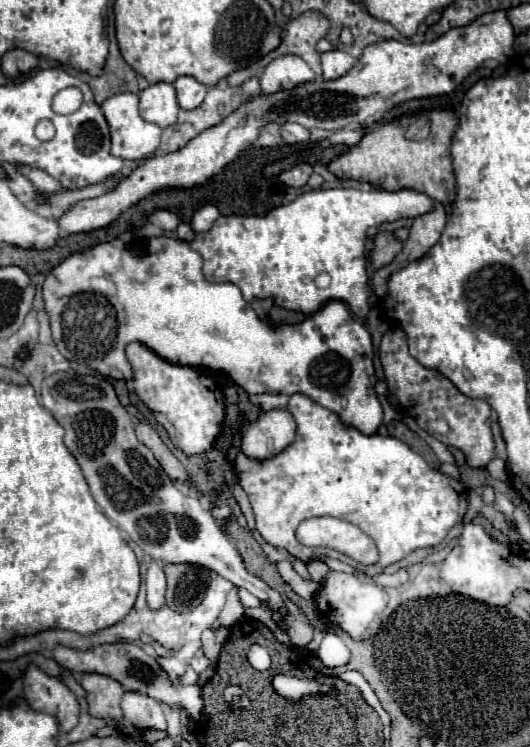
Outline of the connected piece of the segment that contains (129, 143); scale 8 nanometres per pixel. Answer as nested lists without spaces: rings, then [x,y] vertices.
[[[124,92],[124,94],[116,94],[112,98],[108,98],[102,104],[102,112],[108,120],[110,126],[110,136],[112,136],[112,154],[122,158],[122,160],[146,160],[154,154],[154,150],[160,144],[160,126],[144,122],[138,114],[138,96],[132,92]]]

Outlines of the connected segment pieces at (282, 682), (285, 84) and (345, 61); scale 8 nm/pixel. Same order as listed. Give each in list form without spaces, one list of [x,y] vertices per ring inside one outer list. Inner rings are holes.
[[[274,676],[274,690],[284,696],[284,698],[292,698],[292,700],[298,700],[306,694],[316,694],[314,686],[316,682],[308,682],[308,680],[300,680],[300,678],[294,678],[294,676]]]
[[[280,56],[272,60],[264,74],[260,76],[260,86],[264,94],[274,94],[278,90],[292,90],[302,82],[316,80],[310,66],[298,56]]]
[[[342,50],[324,52],[322,54],[322,76],[326,80],[340,78],[342,74],[346,74],[350,70],[350,66],[354,66],[354,62],[356,62],[356,58],[352,58],[348,52],[342,52]]]

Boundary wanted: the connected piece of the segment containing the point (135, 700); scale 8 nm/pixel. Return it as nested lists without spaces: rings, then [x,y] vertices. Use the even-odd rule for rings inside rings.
[[[126,692],[122,698],[122,712],[132,726],[166,730],[166,718],[162,706],[144,694]]]

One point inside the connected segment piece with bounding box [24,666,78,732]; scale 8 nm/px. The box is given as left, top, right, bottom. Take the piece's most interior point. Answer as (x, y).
(49, 695)

